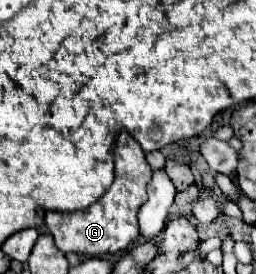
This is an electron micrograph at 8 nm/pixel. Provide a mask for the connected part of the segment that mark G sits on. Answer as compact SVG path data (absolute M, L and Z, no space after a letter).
M127 131L119 133L113 153L115 153L115 181L99 201L95 201L91 207L83 211L73 211L73 213L45 211L45 225L55 237L55 245L63 253L73 251L83 257L99 257L99 255L123 251L139 239L137 213L143 201L147 201L145 187L151 179L151 167L145 161L143 149Z

